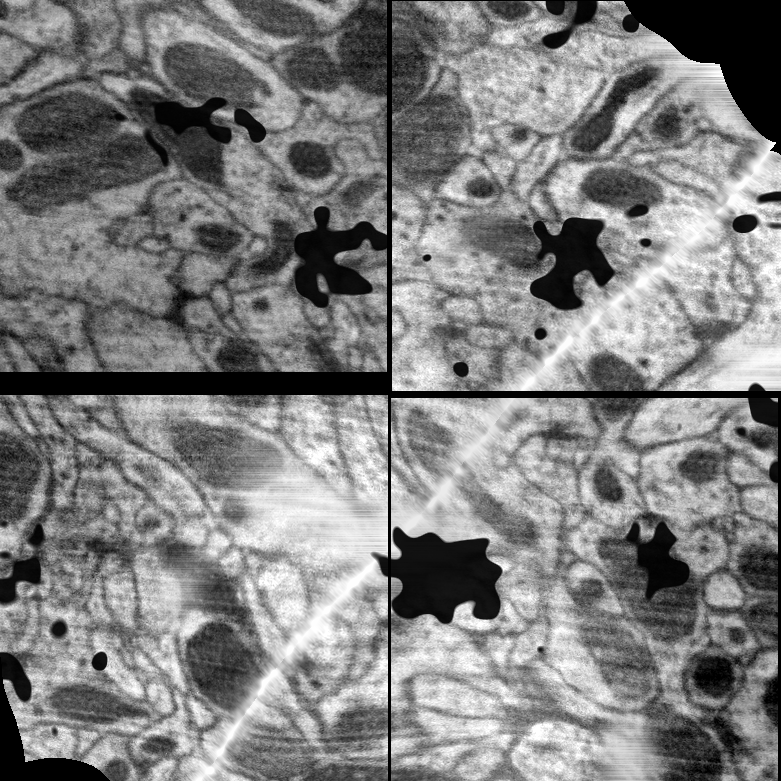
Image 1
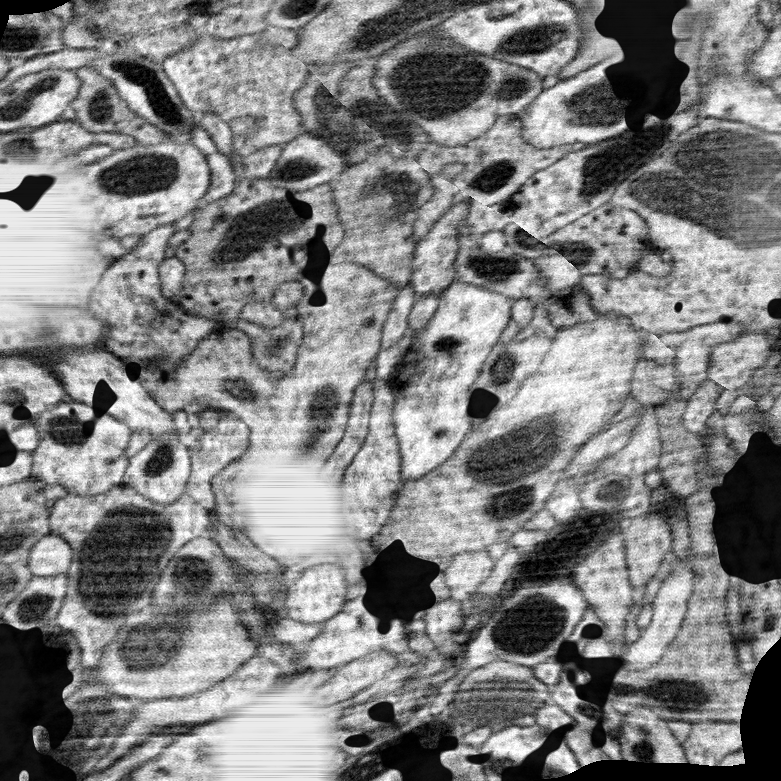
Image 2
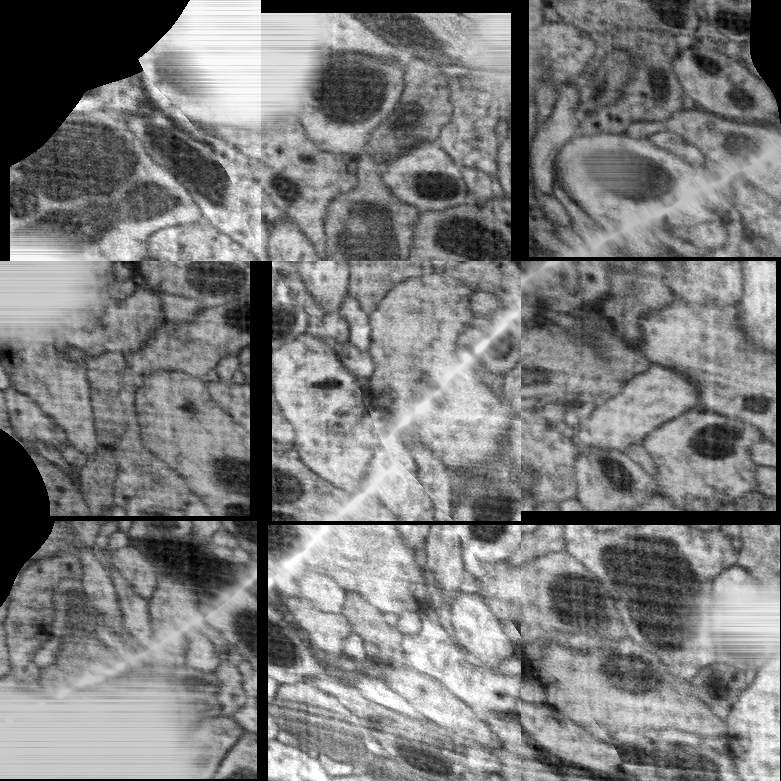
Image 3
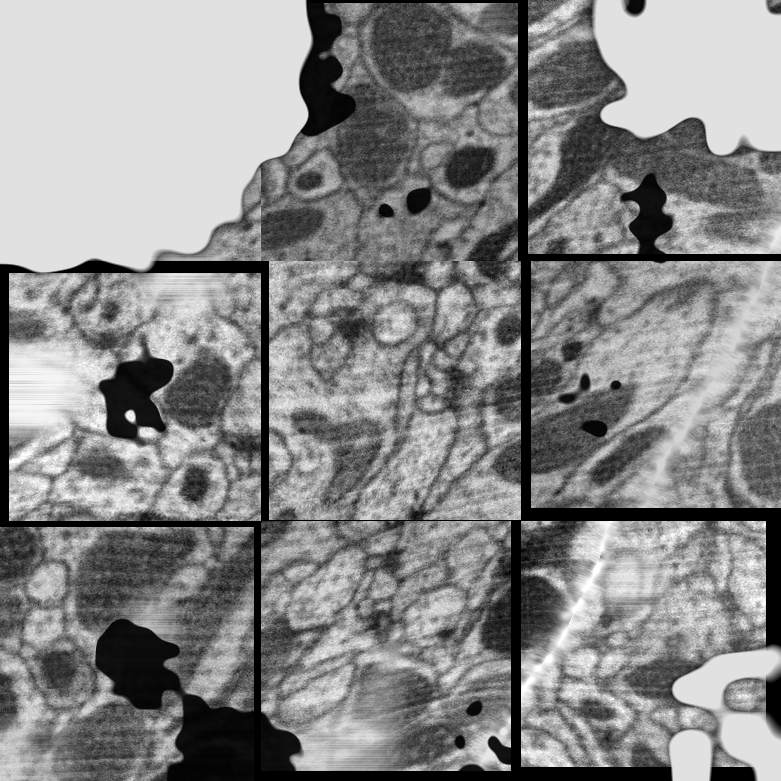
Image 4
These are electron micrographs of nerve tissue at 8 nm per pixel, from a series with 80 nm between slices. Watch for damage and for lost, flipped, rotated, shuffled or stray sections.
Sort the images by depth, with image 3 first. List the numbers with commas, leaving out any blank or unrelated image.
3, 2, 1, 4

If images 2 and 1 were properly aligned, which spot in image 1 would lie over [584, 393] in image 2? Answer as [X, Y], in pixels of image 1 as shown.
[168, 416]

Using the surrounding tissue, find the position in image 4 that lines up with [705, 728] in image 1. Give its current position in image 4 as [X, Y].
[66, 727]

